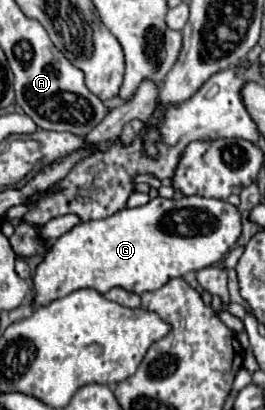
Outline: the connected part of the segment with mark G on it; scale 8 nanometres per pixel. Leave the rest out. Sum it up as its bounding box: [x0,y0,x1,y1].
[32,197,240,305]

